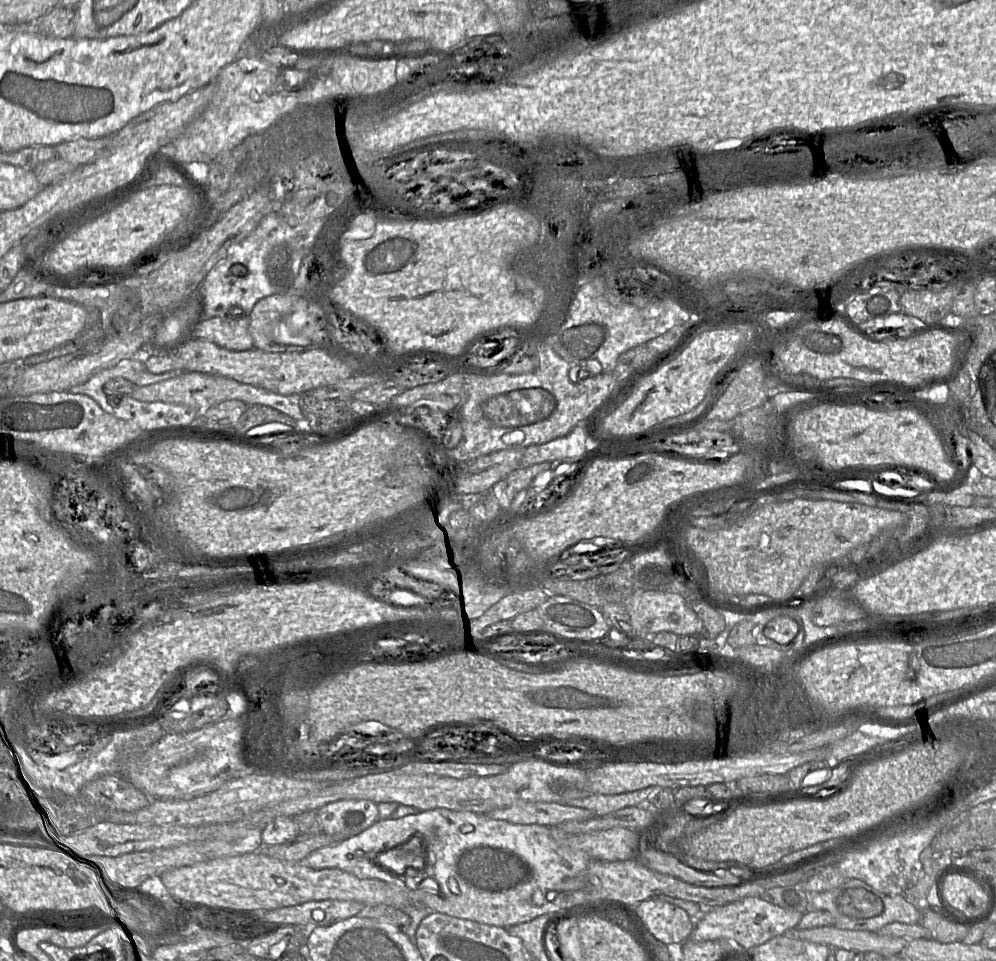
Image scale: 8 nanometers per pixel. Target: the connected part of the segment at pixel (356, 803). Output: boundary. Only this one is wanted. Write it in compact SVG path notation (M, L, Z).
M343 799L315 811L321 829L335 839L353 837L378 821L377 804L366 799Z

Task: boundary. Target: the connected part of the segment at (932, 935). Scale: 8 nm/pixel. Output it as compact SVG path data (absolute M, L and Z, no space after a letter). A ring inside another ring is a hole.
M927 901L927 908L922 910L922 918L919 924L929 931L929 938L942 943L962 942L969 929L953 924L944 919L937 909L932 909Z

